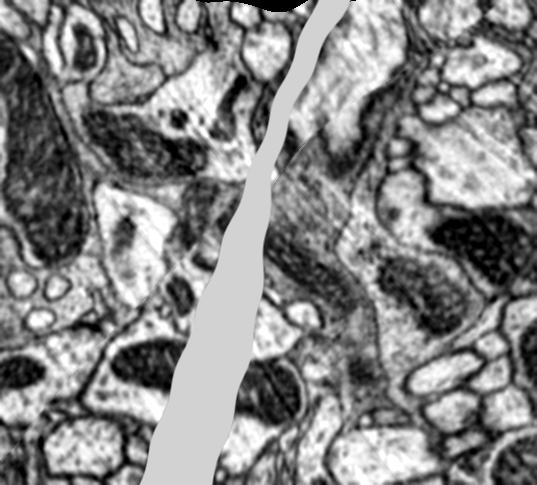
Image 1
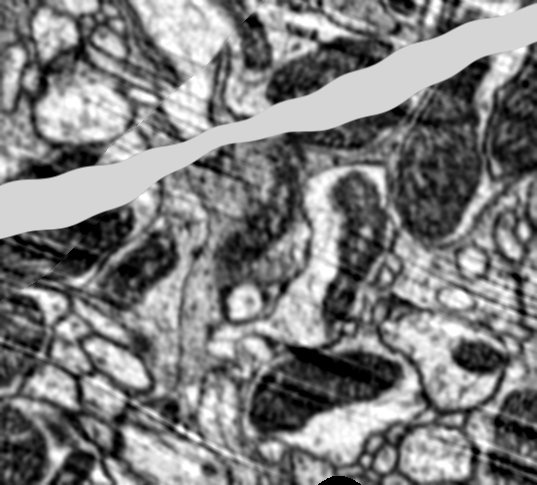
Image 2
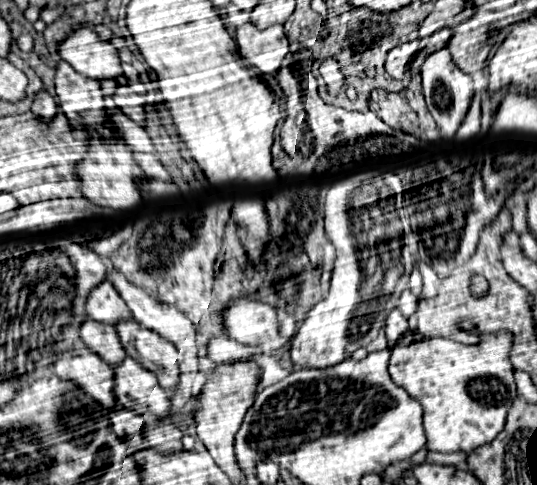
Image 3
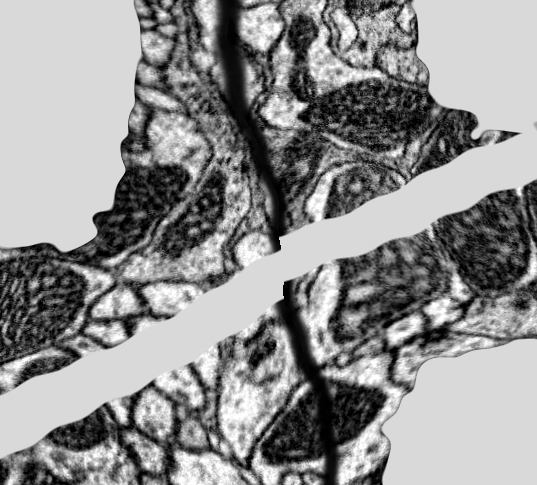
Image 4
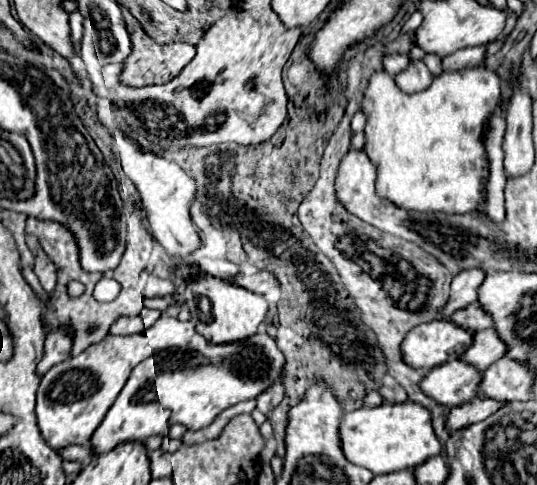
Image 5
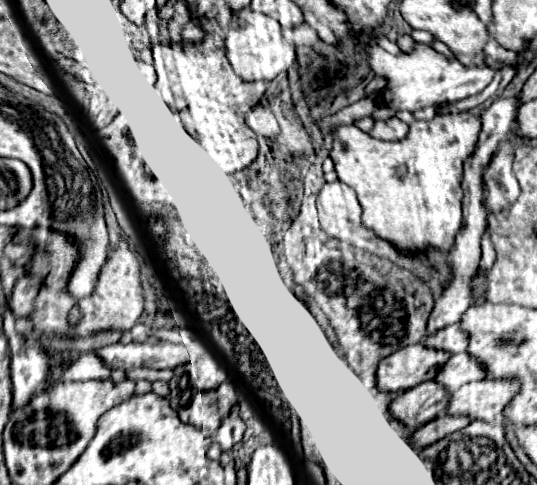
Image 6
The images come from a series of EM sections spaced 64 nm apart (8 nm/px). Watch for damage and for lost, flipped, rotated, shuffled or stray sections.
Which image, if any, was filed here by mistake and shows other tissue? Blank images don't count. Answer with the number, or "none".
none

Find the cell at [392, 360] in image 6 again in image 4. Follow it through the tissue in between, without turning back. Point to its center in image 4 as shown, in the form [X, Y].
[171, 378]

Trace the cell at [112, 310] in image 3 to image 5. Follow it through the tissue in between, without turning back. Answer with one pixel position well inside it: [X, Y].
[474, 320]

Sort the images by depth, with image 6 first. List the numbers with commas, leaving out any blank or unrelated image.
6, 5, 1, 2, 3, 4

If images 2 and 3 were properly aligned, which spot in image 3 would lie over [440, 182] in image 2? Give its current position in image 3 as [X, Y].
[444, 186]

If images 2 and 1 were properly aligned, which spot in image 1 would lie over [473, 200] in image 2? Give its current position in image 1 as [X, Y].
[12, 228]

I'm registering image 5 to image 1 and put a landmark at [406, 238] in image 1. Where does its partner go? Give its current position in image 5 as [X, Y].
[365, 215]

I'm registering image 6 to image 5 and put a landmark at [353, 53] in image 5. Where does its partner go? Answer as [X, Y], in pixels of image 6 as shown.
[320, 113]

